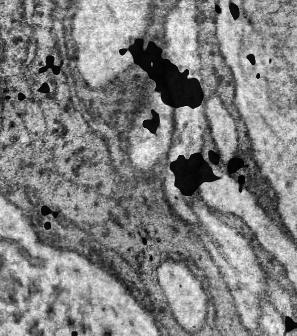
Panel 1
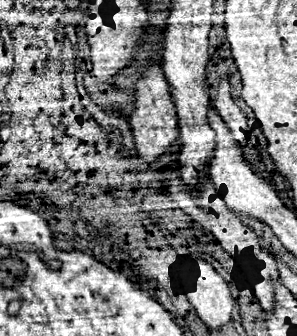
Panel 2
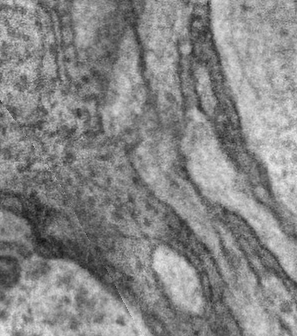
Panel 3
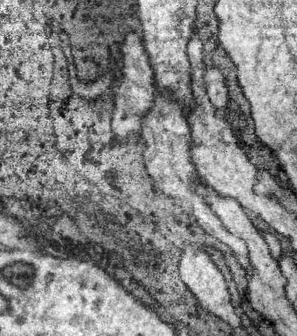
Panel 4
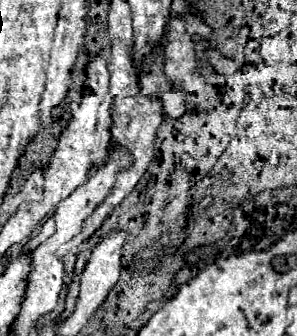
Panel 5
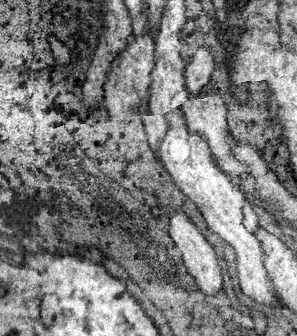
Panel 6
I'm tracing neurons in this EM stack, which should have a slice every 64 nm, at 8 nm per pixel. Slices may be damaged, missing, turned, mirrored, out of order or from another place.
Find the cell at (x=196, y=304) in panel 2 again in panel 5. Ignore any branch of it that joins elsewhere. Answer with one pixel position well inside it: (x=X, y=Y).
(x=102, y=269)

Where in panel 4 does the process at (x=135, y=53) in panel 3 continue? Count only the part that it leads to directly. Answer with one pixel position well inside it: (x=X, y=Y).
(x=136, y=93)

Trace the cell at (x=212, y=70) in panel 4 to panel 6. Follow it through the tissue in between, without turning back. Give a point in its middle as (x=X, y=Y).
(x=198, y=75)

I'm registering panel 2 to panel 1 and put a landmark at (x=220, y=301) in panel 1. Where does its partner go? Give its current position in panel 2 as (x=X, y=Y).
(x=242, y=299)

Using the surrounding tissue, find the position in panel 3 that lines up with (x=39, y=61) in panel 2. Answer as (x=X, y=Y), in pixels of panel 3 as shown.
(x=20, y=44)

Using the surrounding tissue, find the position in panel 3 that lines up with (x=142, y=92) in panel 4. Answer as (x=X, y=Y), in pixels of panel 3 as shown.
(x=129, y=79)

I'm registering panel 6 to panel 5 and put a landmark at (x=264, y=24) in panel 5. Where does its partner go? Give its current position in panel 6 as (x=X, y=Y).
(x=29, y=29)

